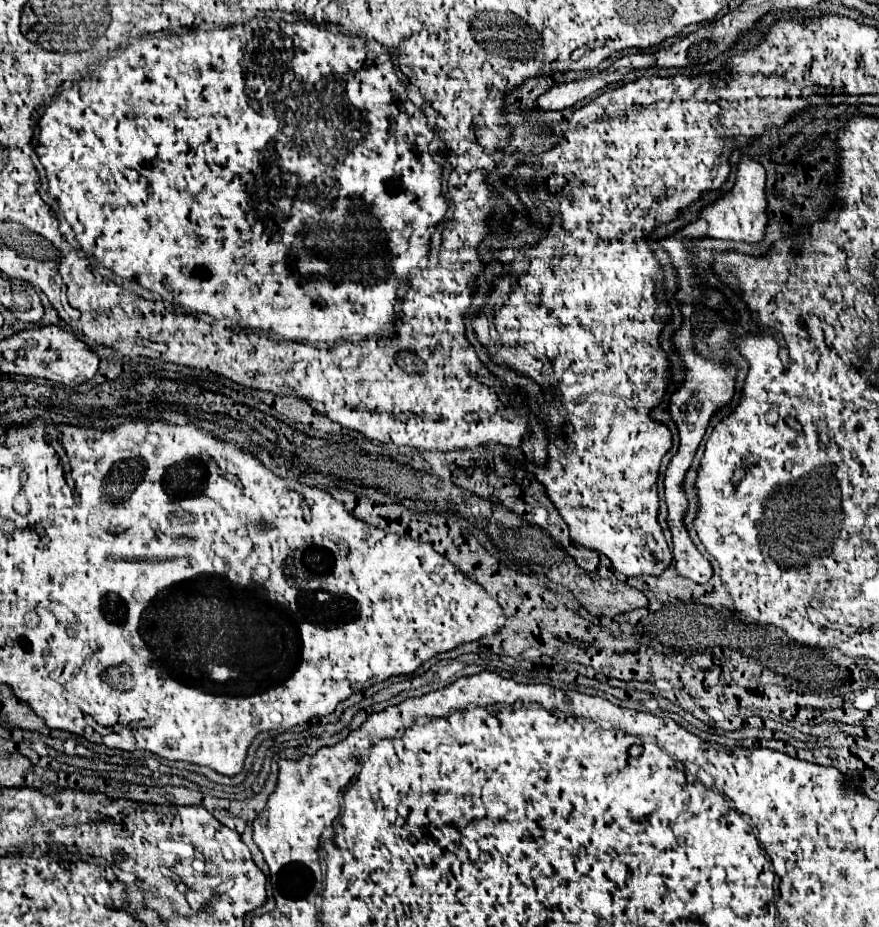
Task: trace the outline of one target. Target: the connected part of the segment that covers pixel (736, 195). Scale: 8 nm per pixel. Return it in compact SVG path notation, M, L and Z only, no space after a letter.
M744 157L738 165L738 177L736 185L730 193L722 195L718 201L714 201L710 207L702 209L702 215L696 223L688 225L680 231L682 237L714 237L714 239L732 239L732 241L746 241L750 245L756 245L764 239L766 227L768 227L768 209L766 209L766 171L760 163Z

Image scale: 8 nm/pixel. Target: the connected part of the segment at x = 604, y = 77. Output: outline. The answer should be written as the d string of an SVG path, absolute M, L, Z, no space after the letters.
M605 71L596 76L580 79L579 81L556 83L550 91L536 99L536 109L540 111L562 111L570 105L586 98L591 93L597 92L605 85L622 79L622 71Z

